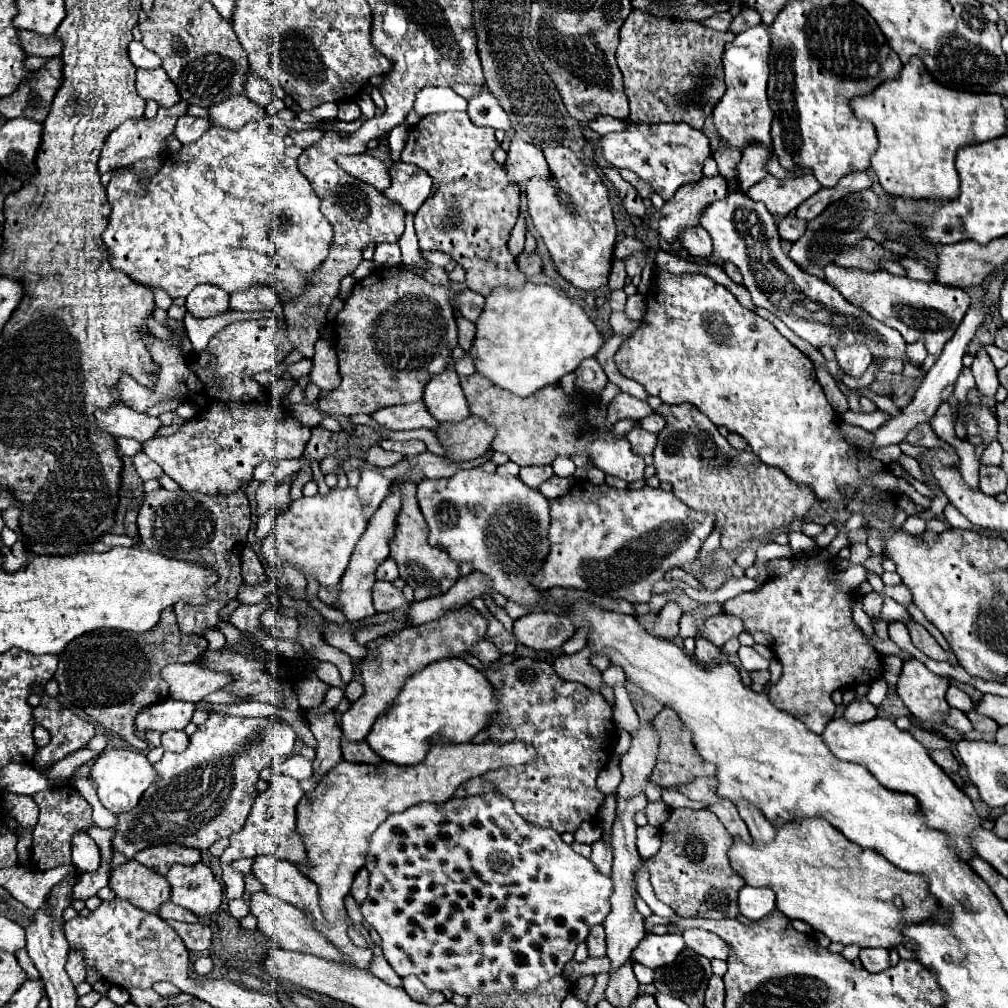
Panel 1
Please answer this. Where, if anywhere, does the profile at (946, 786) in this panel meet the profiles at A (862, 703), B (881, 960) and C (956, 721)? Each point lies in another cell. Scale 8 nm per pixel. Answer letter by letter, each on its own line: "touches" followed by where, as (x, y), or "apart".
A: touches (858, 722)
B: apart
C: apart

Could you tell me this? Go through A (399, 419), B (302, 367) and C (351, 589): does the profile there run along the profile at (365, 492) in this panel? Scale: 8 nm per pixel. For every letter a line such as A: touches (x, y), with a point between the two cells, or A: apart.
A: apart
B: apart
C: touches (378, 507)

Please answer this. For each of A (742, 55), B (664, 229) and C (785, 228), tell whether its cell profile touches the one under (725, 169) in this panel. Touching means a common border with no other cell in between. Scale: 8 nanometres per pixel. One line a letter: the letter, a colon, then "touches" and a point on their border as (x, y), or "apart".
A: touches (731, 147)
B: touches (724, 178)
C: apart

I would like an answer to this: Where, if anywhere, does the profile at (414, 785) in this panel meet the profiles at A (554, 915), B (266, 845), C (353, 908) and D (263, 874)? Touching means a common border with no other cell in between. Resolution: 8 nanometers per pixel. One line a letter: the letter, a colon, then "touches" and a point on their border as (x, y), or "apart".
A: touches (399, 812)
B: touches (304, 847)
C: touches (345, 906)
D: touches (318, 898)

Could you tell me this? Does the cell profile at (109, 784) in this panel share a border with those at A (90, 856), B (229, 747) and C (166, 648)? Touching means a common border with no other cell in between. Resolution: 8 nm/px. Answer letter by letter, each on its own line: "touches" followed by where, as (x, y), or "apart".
A: apart
B: touches (143, 792)
C: touches (137, 750)

